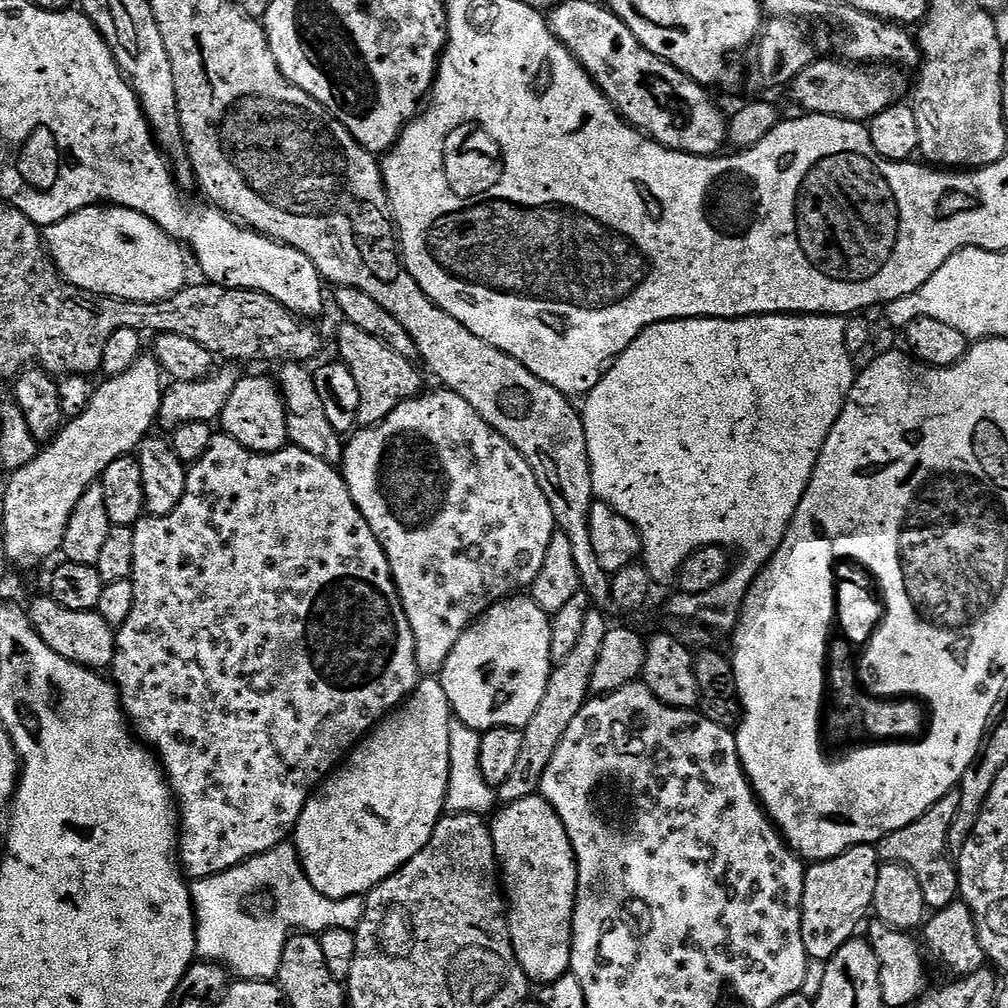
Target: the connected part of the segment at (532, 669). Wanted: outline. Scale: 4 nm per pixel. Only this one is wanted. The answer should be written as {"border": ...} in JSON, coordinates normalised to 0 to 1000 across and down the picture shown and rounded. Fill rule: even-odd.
{"border":[[[527,590],[506,591],[480,606],[450,637],[450,645],[435,669],[451,713],[475,727],[485,722],[520,723],[530,712],[548,672],[547,636],[545,608],[539,607]]]}

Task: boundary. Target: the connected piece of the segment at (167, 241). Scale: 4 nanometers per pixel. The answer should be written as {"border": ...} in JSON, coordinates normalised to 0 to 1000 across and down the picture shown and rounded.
{"border":[[[92,204],[82,206],[80,210],[74,210],[72,214],[67,214],[63,218],[59,218],[56,222],[49,222],[43,227],[44,241],[48,243],[48,249],[52,252],[52,260],[55,269],[59,270],[67,281],[75,286],[80,286],[82,290],[91,290],[95,294],[112,294],[114,298],[132,298],[133,300],[158,301],[159,298],[169,297],[177,289],[181,289],[188,281],[187,266],[183,263],[184,247],[176,239],[172,238],[167,231],[160,226],[148,214],[137,212],[128,206],[118,204]]]}

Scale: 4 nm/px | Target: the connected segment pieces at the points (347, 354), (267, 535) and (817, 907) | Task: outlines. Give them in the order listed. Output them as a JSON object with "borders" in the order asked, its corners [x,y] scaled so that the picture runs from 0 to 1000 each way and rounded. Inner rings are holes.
{"borders":[[[[344,319],[338,320],[337,330],[333,333],[333,341],[337,344],[336,356],[351,371],[357,388],[357,416],[361,423],[378,421],[383,414],[399,399],[411,397],[418,392],[421,377],[410,358],[395,351],[383,339],[371,335],[371,331],[363,331],[363,327],[355,327],[355,323]]],[[[215,432],[211,436],[210,444],[187,464],[185,490],[181,494],[181,498],[177,498],[175,505],[164,512],[148,512],[146,510],[140,512],[139,517],[131,524],[131,529],[133,530],[133,565],[130,576],[133,581],[133,605],[129,605],[129,613],[125,613],[125,617],[118,620],[115,627],[115,651],[109,660],[109,671],[119,688],[119,697],[134,729],[142,737],[153,743],[159,755],[159,761],[162,762],[167,778],[171,782],[172,791],[177,799],[179,860],[184,870],[188,874],[193,875],[200,871],[208,871],[212,867],[220,867],[232,859],[236,859],[241,853],[252,851],[256,847],[266,845],[269,841],[274,841],[277,837],[283,836],[293,826],[296,812],[311,786],[321,777],[324,771],[330,769],[334,759],[382,710],[396,702],[412,687],[414,679],[419,674],[419,668],[413,656],[411,625],[407,625],[407,617],[403,613],[403,605],[397,596],[393,578],[389,575],[389,566],[385,561],[385,552],[381,549],[381,543],[375,538],[371,526],[367,526],[363,514],[355,506],[340,471],[319,454],[312,454],[312,450],[304,450],[304,446],[293,442],[283,442],[276,448],[249,448],[244,441],[237,440],[231,433]]],[[[852,837],[822,853],[812,853],[801,858],[796,883],[796,938],[800,938],[803,952],[821,953],[839,938],[858,916],[857,908],[865,905],[867,883],[871,880],[871,867],[875,854],[872,844],[864,837]]]]}

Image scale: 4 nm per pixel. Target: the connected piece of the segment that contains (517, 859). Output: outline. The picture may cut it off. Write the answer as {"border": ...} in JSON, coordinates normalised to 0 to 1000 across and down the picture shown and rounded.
{"border":[[[535,788],[499,799],[491,810],[492,814],[489,813],[486,820],[502,890],[506,935],[525,973],[539,978],[550,974],[550,970],[564,967],[567,959],[567,908],[573,875],[571,848],[558,812]]]}

